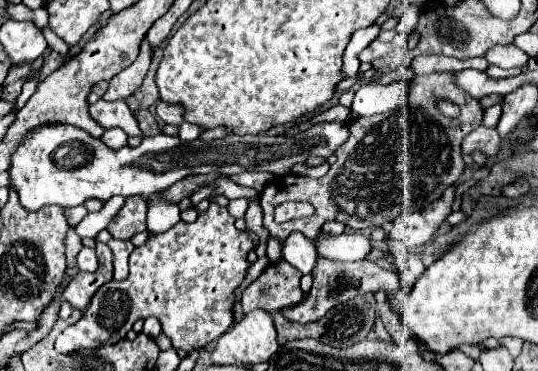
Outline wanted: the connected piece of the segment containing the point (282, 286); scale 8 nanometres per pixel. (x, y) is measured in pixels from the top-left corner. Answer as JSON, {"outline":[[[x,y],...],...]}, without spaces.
{"outline":[[[286,260],[270,264],[244,292],[242,310],[248,314],[256,308],[276,312],[294,306],[302,300],[304,292],[300,288],[302,272],[296,270]]]}

